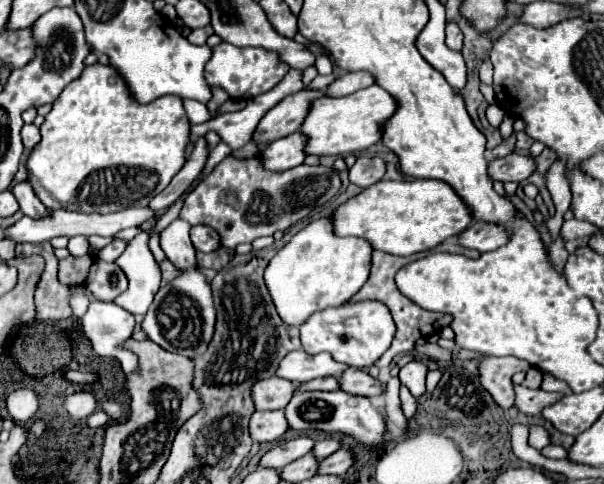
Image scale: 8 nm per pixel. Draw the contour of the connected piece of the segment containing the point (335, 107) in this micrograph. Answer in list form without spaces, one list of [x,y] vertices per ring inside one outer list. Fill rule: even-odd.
[[[368,86],[340,98],[320,98],[312,104],[310,114],[302,124],[302,132],[308,136],[306,154],[316,156],[340,156],[348,152],[366,150],[382,140],[384,122],[396,112],[396,100],[380,86]]]

